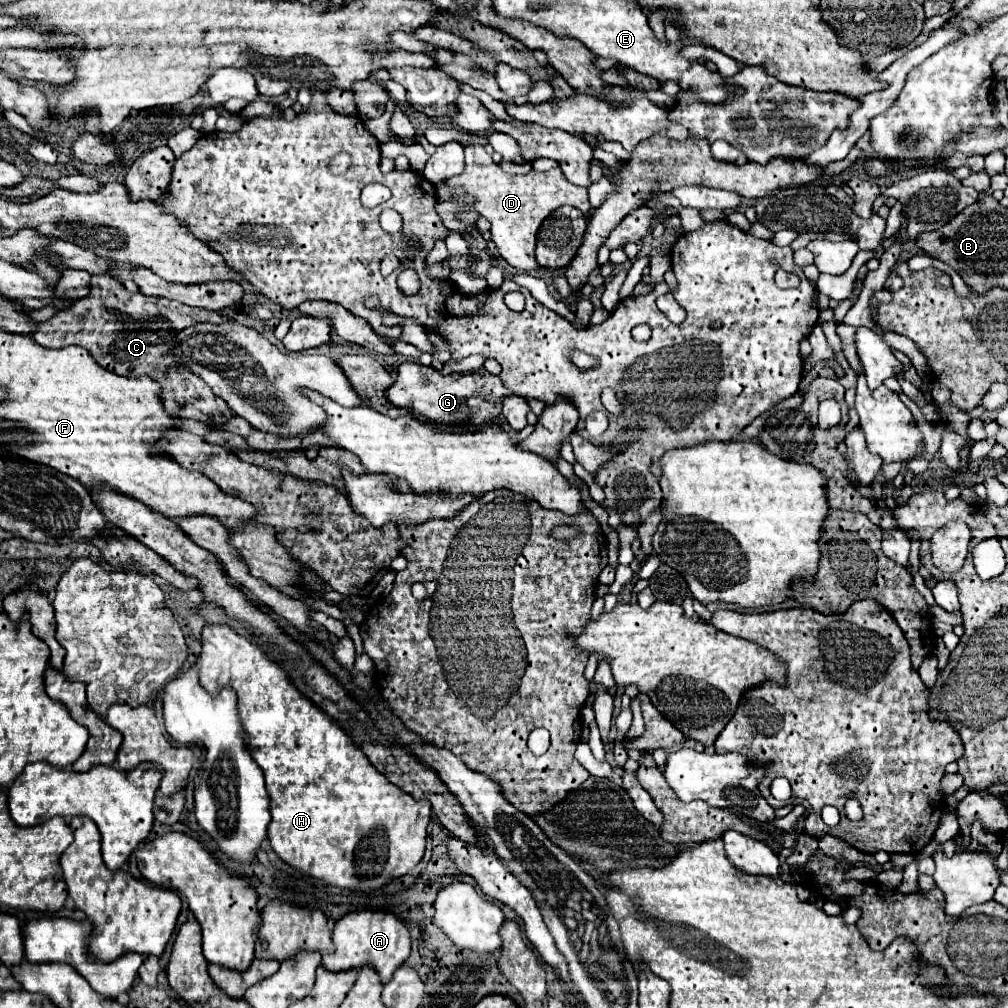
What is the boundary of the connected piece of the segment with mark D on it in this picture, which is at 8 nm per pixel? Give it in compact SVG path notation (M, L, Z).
M484 147L466 149L464 173L458 177L450 177L448 181L440 181L434 187L436 187L436 197L440 201L452 201L454 189L462 189L462 193L468 193L474 199L474 209L490 221L492 241L498 247L500 255L508 261L508 265L522 271L538 269L538 263L534 257L536 233L540 223L554 209L562 205L572 205L580 209L584 215L592 211L592 205L588 201L588 189L572 185L564 177L564 173L560 173L560 167L554 167L546 173L530 171L528 175L506 175L484 151Z

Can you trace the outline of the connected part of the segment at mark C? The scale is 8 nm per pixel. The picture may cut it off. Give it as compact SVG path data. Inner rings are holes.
M100 273L92 275L88 297L76 299L68 309L62 309L52 319L38 323L30 337L38 345L50 349L60 349L66 345L86 347L98 365L124 377L152 377L162 387L160 397L166 413L174 417L224 423L234 415L232 409L220 397L216 397L200 377L192 375L184 367L178 367L178 361L168 355L174 333L198 321L220 323L222 317L216 311L188 307L180 301L166 301L166 305L158 305L152 297L130 293L120 281Z

